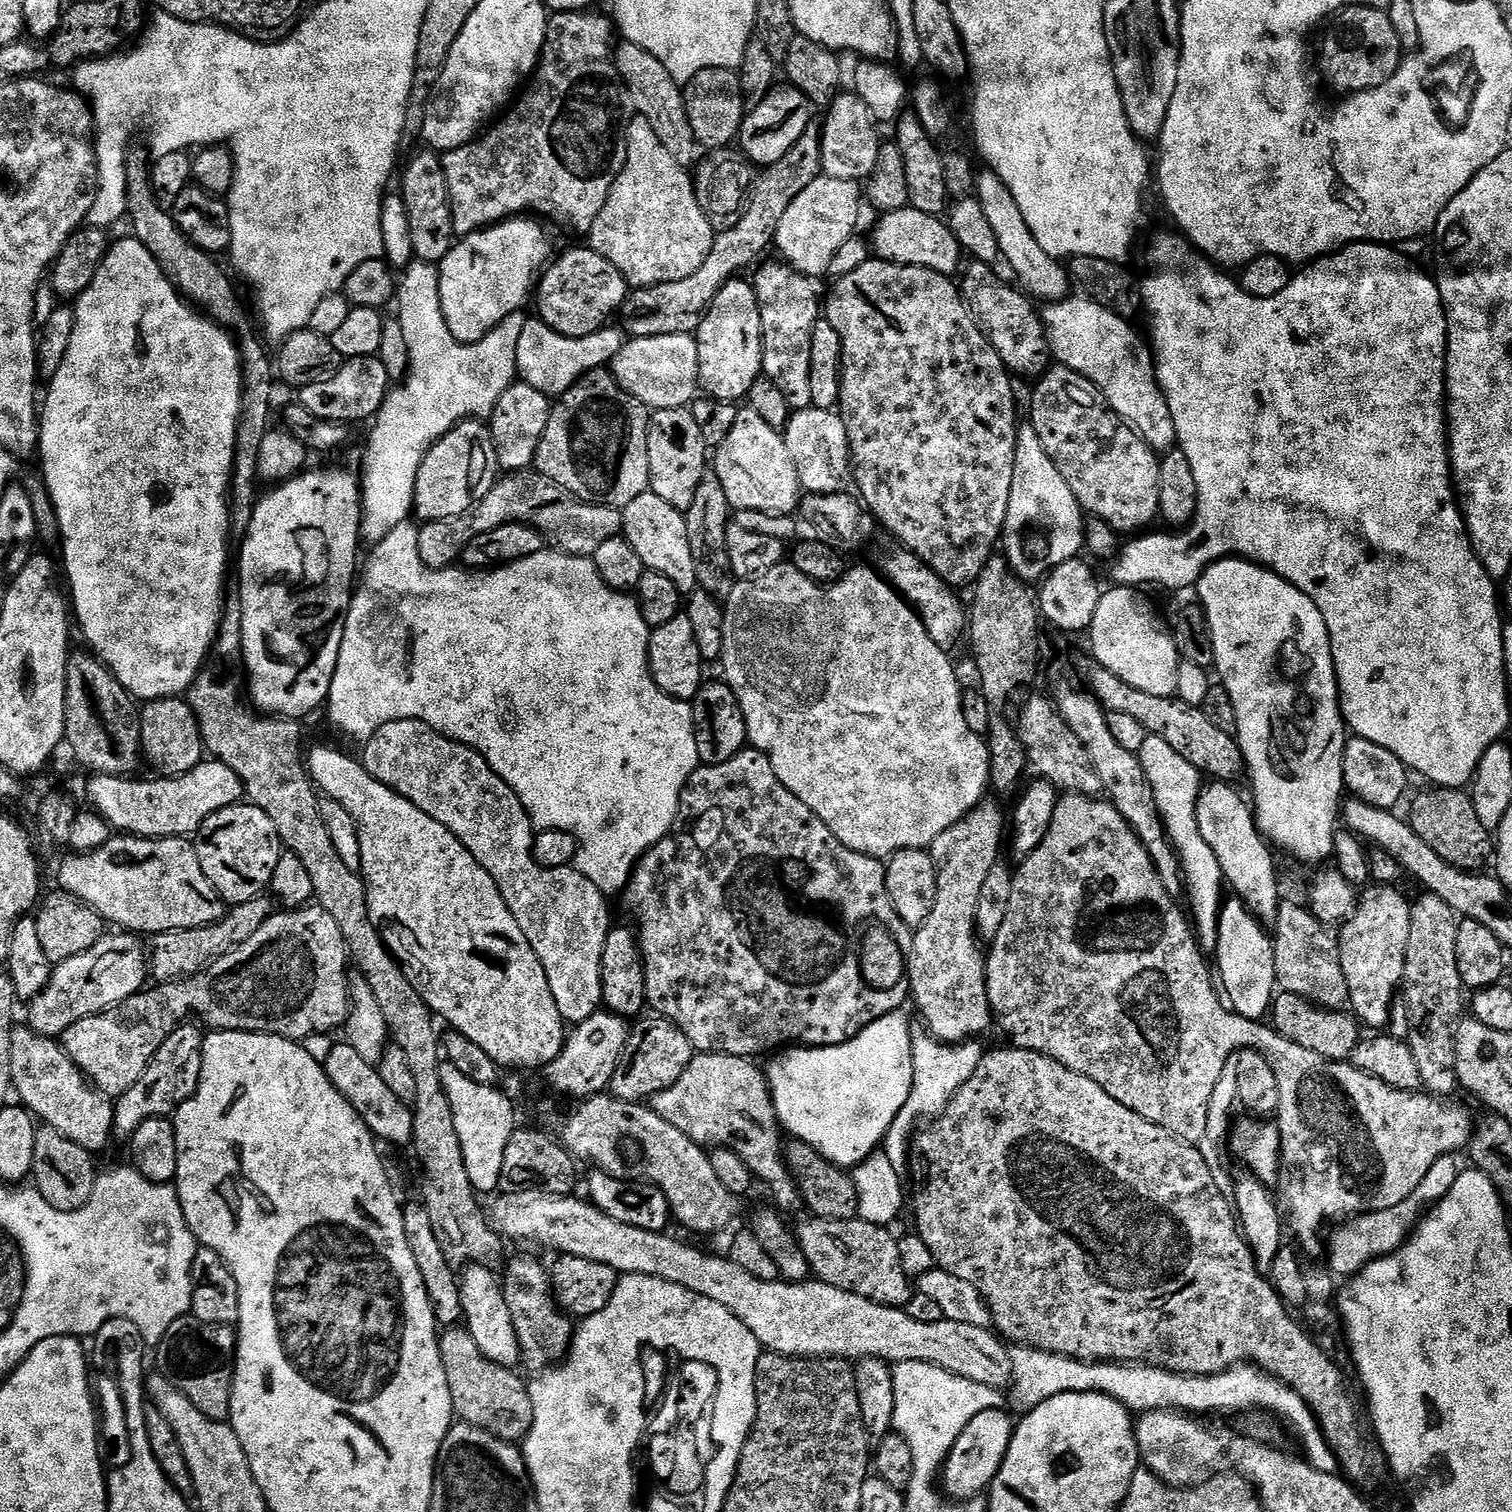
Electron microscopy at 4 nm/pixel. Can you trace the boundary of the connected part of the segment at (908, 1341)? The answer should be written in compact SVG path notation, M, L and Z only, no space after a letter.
M508 1194L499 1198L493 1202L492 1209L487 1209L486 1216L501 1238L533 1240L544 1248L553 1248L553 1253L586 1258L610 1266L618 1274L646 1274L686 1286L686 1290L694 1290L694 1294L726 1306L758 1338L761 1349L783 1356L839 1358L849 1362L878 1358L893 1366L926 1362L982 1386L1004 1390L1012 1383L1009 1345L992 1328L945 1319L917 1322L905 1309L875 1304L815 1278L800 1284L781 1279L762 1282L762 1278L746 1274L727 1255L711 1256L664 1232L626 1226L626 1222L610 1218L587 1199L576 1200L575 1195L536 1194L521 1199L524 1200L521 1204Z

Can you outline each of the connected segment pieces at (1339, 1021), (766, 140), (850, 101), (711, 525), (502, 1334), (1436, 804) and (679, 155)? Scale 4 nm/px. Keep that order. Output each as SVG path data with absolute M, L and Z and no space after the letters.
M1281 991L1270 1005L1270 1021L1279 1035L1290 1038L1290 1042L1298 1042L1298 1046L1306 1046L1306 1050L1314 1050L1314 1054L1322 1054L1327 1060L1347 1061L1357 1044L1361 1043L1361 1025L1355 1016L1344 1010L1320 1008L1304 1000L1298 994Z
M777 86L756 104L751 105L738 126L738 147L753 165L767 166L778 162L802 138L806 126L814 123L814 105L798 89L791 86Z
M854 94L844 95L837 95L836 99L827 105L828 117L822 120L820 129L822 172L830 178L864 182L874 170L874 161L878 158L882 137L876 133L878 124L872 119L866 102L862 102L862 98Z
M706 474L702 478L694 494L694 502L690 502L684 521L690 538L690 554L694 554L694 574L697 585L703 591L709 592L716 600L721 602L727 600L730 590L736 585L737 578L730 566L730 550L726 546L730 505L722 482L715 474Z
M470 1264L459 1273L458 1279L460 1305L464 1311L462 1320L468 1333L474 1338L478 1350L482 1350L482 1354L486 1354L490 1362L498 1362L502 1366L515 1369L520 1364L518 1334L514 1334L510 1310L506 1307L504 1289L497 1273L480 1264Z
M1435 786L1427 789L1412 804L1412 813L1406 816L1411 824L1414 834L1438 854L1450 866L1460 868L1464 872L1480 872L1483 864L1489 863L1494 852L1494 836L1482 826L1478 819L1478 810L1474 810L1474 802L1467 791L1458 788L1438 788Z
M629 40L615 45L614 59L635 115L646 118L646 122L654 126L654 134L658 134L662 146L670 150L672 157L678 161L678 166L691 169L698 160L698 145L694 130L690 130L690 118L686 114L681 85L670 78L670 70L666 70L666 66L662 66L662 62L658 62L658 58L650 54L650 50L642 50L642 46L634 46L634 42Z

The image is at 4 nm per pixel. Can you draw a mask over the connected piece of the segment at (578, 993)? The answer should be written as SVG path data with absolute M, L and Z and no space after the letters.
M399 720L382 725L363 748L362 763L372 777L402 794L402 798L414 802L414 806L430 814L434 822L442 822L442 826L446 826L446 830L450 830L454 838L458 838L458 842L462 842L462 846L478 858L482 870L494 878L510 914L514 914L514 922L522 926L526 942L534 946L534 954L538 954L542 962L542 970L546 972L546 982L560 1017L572 1026L590 1018L590 1014L594 1014L602 1004L602 950L606 946L610 927L605 893L600 892L598 886L577 872L575 867L544 869L533 859L532 819L526 814L518 794L514 794L514 790L510 790L510 786L494 774L486 758L470 746L443 736L417 720Z

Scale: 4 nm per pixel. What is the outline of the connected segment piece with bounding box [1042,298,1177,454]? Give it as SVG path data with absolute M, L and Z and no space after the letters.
M1069 298L1057 300L1043 309L1044 331L1057 365L1082 374L1110 402L1110 406L1134 428L1138 435L1158 454L1177 447L1174 418L1156 380L1154 353L1131 327L1129 321L1114 314L1111 307L1095 300Z

